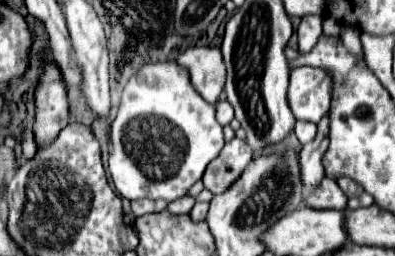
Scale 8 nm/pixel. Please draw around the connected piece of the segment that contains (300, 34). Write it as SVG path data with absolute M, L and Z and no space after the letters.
M303 16L301 24L297 28L297 42L299 42L299 52L309 52L315 48L315 44L319 42L321 36L321 24L323 24L323 16Z

